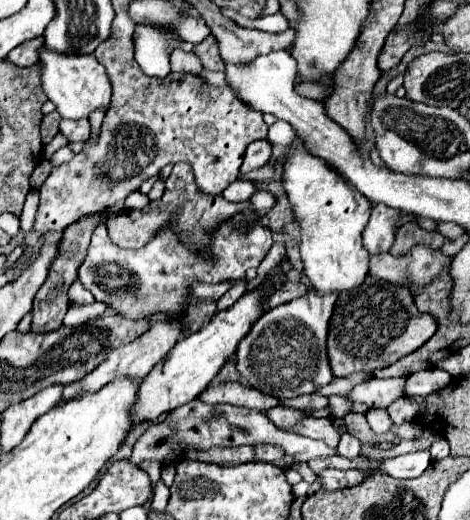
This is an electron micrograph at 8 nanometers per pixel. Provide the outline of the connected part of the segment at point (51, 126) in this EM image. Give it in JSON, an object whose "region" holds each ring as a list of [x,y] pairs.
{"region":[[[57,112],[43,116],[43,122],[41,122],[41,142],[43,144],[49,144],[55,138],[55,134],[59,132],[59,122],[61,122],[61,116]]]}

